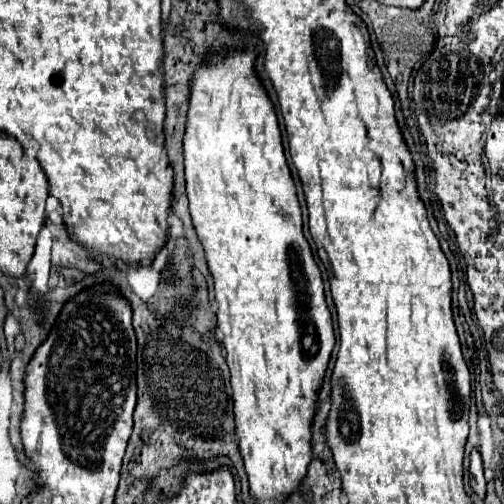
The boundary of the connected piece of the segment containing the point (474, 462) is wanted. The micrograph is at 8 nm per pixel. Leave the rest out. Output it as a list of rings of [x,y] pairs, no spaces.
[[[472,451],[472,455],[470,455],[470,487],[474,489],[474,493],[480,499],[484,499],[486,479],[484,479],[484,471],[482,471],[482,457],[478,451]]]

